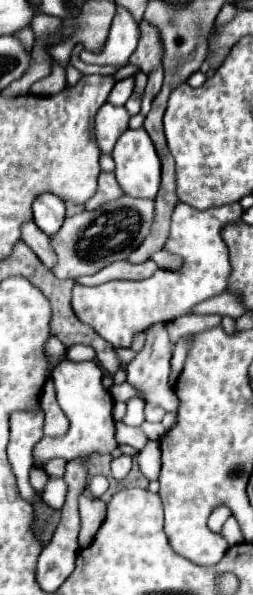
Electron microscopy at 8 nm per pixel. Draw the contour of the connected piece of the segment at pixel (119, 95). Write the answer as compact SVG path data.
M133 77L117 81L117 85L113 87L113 91L111 91L111 95L109 95L107 101L113 103L113 105L125 105L127 99L131 97L131 93L133 93L133 85L135 85Z

